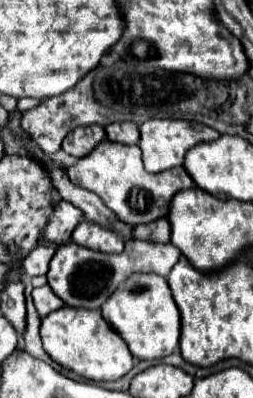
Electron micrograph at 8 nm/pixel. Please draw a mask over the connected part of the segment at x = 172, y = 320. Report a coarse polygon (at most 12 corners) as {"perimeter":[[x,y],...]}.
{"perimeter":[[131,275],[103,319],[137,359],[179,347],[179,311],[165,277]]}

